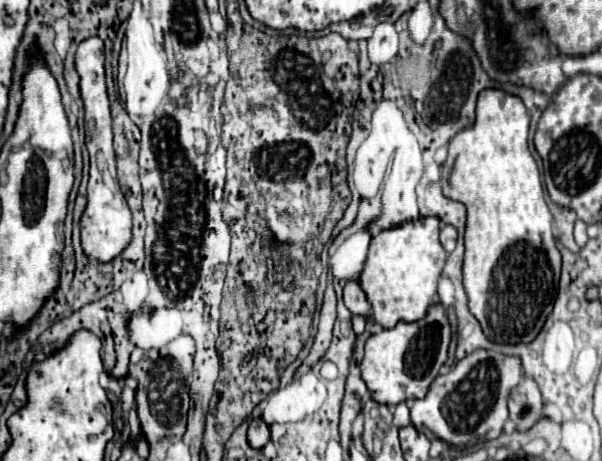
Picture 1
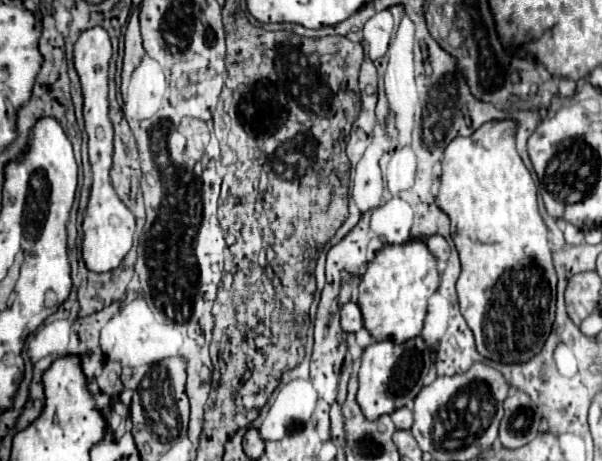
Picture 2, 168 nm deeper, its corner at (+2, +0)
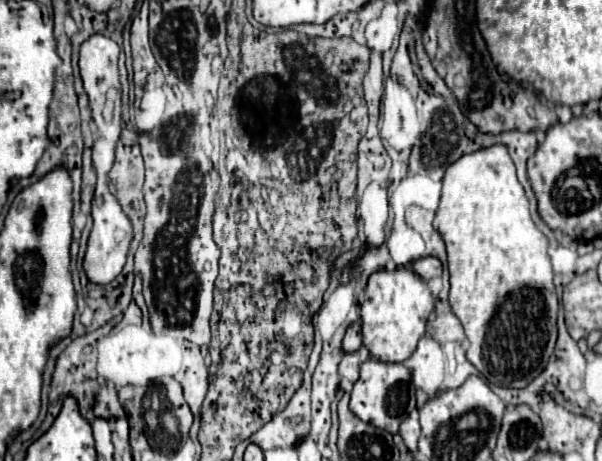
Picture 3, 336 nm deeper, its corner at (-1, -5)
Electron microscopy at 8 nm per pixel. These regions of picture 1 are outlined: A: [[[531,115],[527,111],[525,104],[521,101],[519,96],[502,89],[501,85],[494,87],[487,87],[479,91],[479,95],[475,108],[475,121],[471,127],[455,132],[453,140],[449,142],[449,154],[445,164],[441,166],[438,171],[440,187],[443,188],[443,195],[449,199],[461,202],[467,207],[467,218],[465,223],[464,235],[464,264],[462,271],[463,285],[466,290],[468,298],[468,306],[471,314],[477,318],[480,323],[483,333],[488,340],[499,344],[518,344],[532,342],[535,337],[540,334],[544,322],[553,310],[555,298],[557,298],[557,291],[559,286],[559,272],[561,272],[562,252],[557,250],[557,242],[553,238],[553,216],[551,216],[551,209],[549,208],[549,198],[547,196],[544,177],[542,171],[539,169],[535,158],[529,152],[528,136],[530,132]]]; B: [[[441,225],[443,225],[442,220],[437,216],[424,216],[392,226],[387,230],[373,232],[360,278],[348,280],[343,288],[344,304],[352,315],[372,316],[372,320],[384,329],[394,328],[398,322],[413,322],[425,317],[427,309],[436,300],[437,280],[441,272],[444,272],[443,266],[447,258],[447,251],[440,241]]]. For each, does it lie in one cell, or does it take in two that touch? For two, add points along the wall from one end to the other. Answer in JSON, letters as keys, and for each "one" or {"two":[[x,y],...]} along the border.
{"A":"one","B":{"two":[[358,280],[358,284],[370,305],[371,315]]}}

